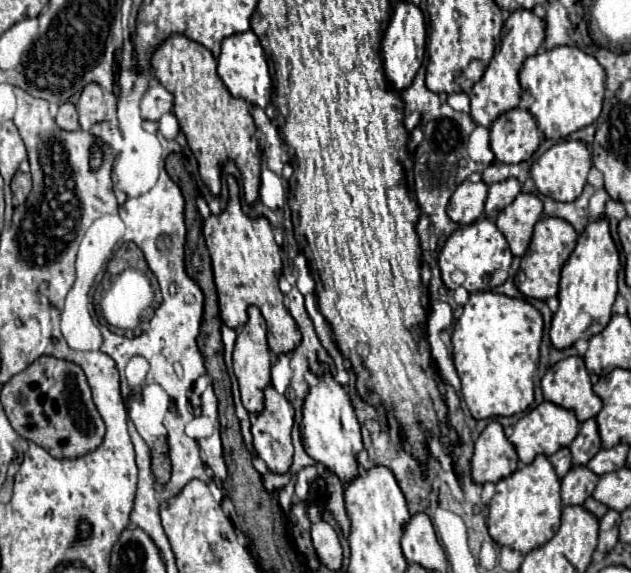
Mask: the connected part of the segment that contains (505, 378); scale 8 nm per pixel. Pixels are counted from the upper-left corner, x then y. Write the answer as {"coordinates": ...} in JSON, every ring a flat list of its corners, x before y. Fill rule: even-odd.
{"coordinates":[[492,291,470,295,452,333,452,361,462,381,462,397,476,421,510,417,534,401,534,371,542,341,542,315,526,301]]}

